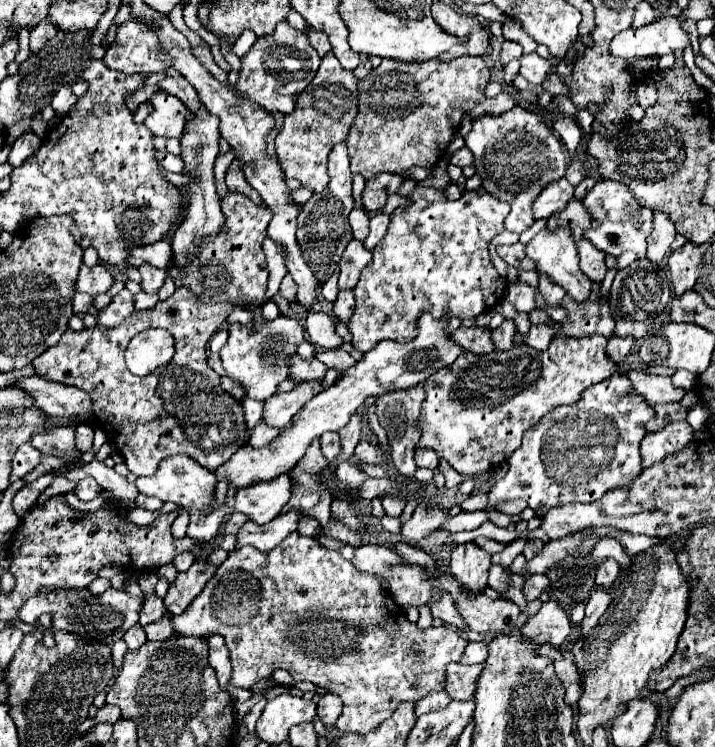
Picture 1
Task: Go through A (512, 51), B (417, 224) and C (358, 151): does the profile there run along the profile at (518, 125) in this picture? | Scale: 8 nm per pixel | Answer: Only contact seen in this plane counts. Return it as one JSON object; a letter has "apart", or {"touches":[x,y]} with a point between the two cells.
{"A":"apart","B":{"touches":[499,200]},"C":{"touches":[496,114]}}

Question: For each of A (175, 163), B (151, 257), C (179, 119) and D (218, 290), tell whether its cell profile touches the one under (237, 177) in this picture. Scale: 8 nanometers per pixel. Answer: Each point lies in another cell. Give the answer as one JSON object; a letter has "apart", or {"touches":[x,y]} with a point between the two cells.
{"A":"apart","B":"apart","C":"apart","D":{"touches":[246,196]}}

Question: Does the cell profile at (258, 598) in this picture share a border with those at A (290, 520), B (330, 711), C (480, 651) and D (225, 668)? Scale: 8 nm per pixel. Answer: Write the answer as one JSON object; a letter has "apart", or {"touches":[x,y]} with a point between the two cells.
{"A":{"touches":[268,550]},"B":{"touches":[342,704]},"C":{"touches":[463,651]},"D":{"touches":[227,648]}}

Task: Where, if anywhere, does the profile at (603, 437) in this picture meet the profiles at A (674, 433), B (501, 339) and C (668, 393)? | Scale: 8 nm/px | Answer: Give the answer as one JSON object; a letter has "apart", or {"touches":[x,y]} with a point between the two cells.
{"A":{"touches":[639,451]},"B":"apart","C":{"touches":[635,393]}}

